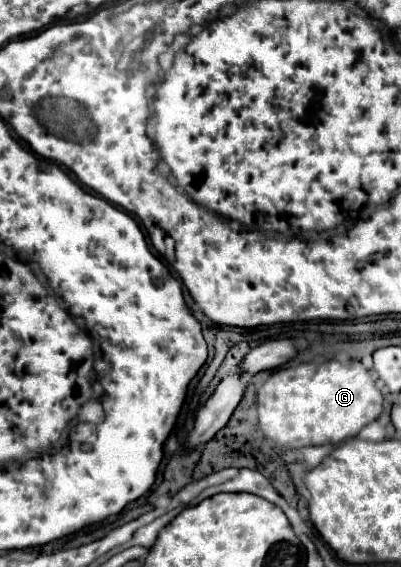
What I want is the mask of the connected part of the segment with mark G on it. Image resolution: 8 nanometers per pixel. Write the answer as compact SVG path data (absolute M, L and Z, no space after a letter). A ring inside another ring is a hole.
M325 361L325 363L299 363L295 367L287 367L287 369L281 369L281 371L275 371L257 391L257 419L259 419L259 429L263 431L263 435L267 439L273 439L277 445L281 447L291 447L291 449L299 449L299 447L309 447L309 445L327 445L327 443L339 443L341 439L345 437L355 437L361 427L365 427L367 423L375 421L383 409L383 395L381 391L375 387L375 381L371 379L369 371L365 371L363 363L361 361L349 361L349 363L339 363L339 361Z

